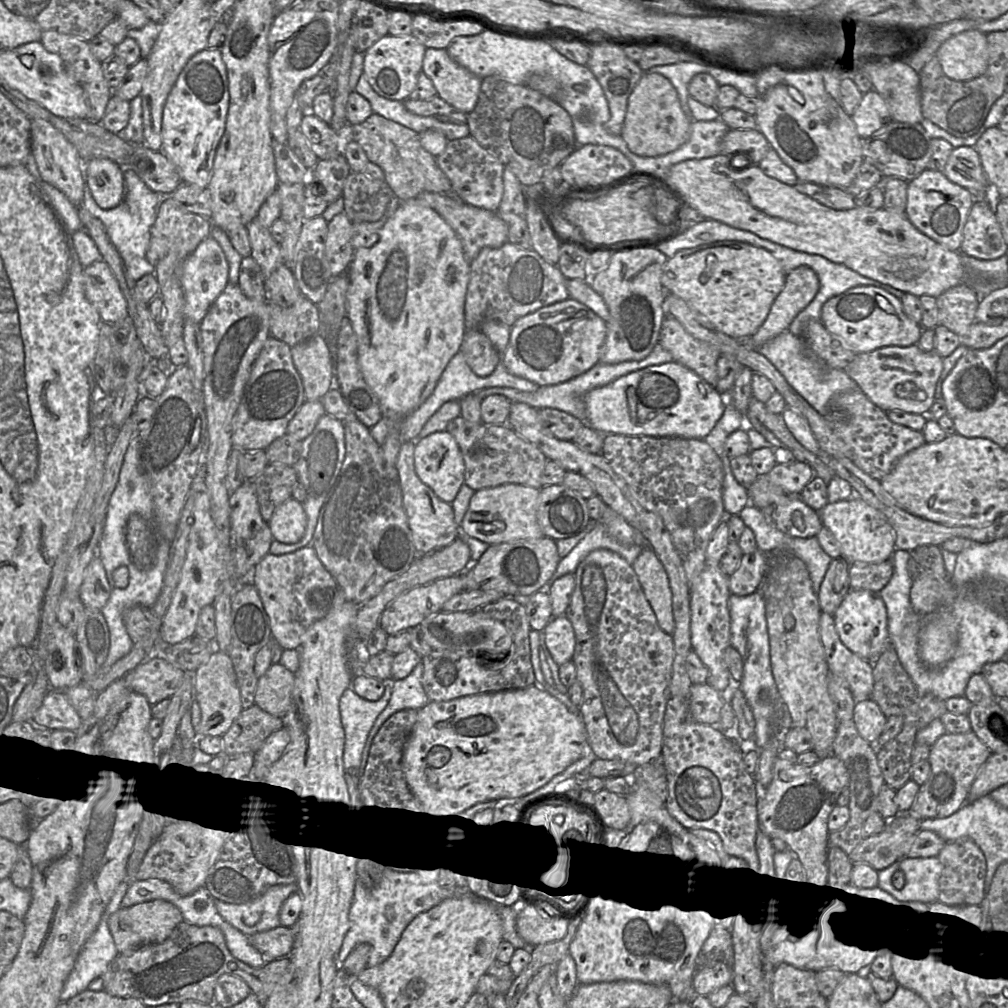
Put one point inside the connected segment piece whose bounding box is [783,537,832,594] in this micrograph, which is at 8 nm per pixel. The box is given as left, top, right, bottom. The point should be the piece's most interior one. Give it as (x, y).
(808, 550)

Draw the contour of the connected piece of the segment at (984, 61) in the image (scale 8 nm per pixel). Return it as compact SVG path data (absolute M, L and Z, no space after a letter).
M967 30L947 39L936 52L944 73L955 81L968 81L985 73L988 66L986 34Z

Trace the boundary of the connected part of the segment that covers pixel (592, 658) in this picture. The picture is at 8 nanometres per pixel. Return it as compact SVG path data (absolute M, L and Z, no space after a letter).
M607 549L594 550L580 562L573 575L575 587L565 616L571 622L575 633L575 651L572 662L576 667L577 681L583 690L579 714L585 725L587 753L591 755L592 762L594 760L620 761L624 764L633 765L635 768L640 767L658 759L661 755L663 718L674 659L673 638L659 628L655 614L645 598L635 572L620 555Z

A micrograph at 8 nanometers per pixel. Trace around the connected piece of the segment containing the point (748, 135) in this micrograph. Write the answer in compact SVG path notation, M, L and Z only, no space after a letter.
M729 129L720 144L721 154L742 155L752 165L757 165L766 156L770 145L765 136L756 129Z

